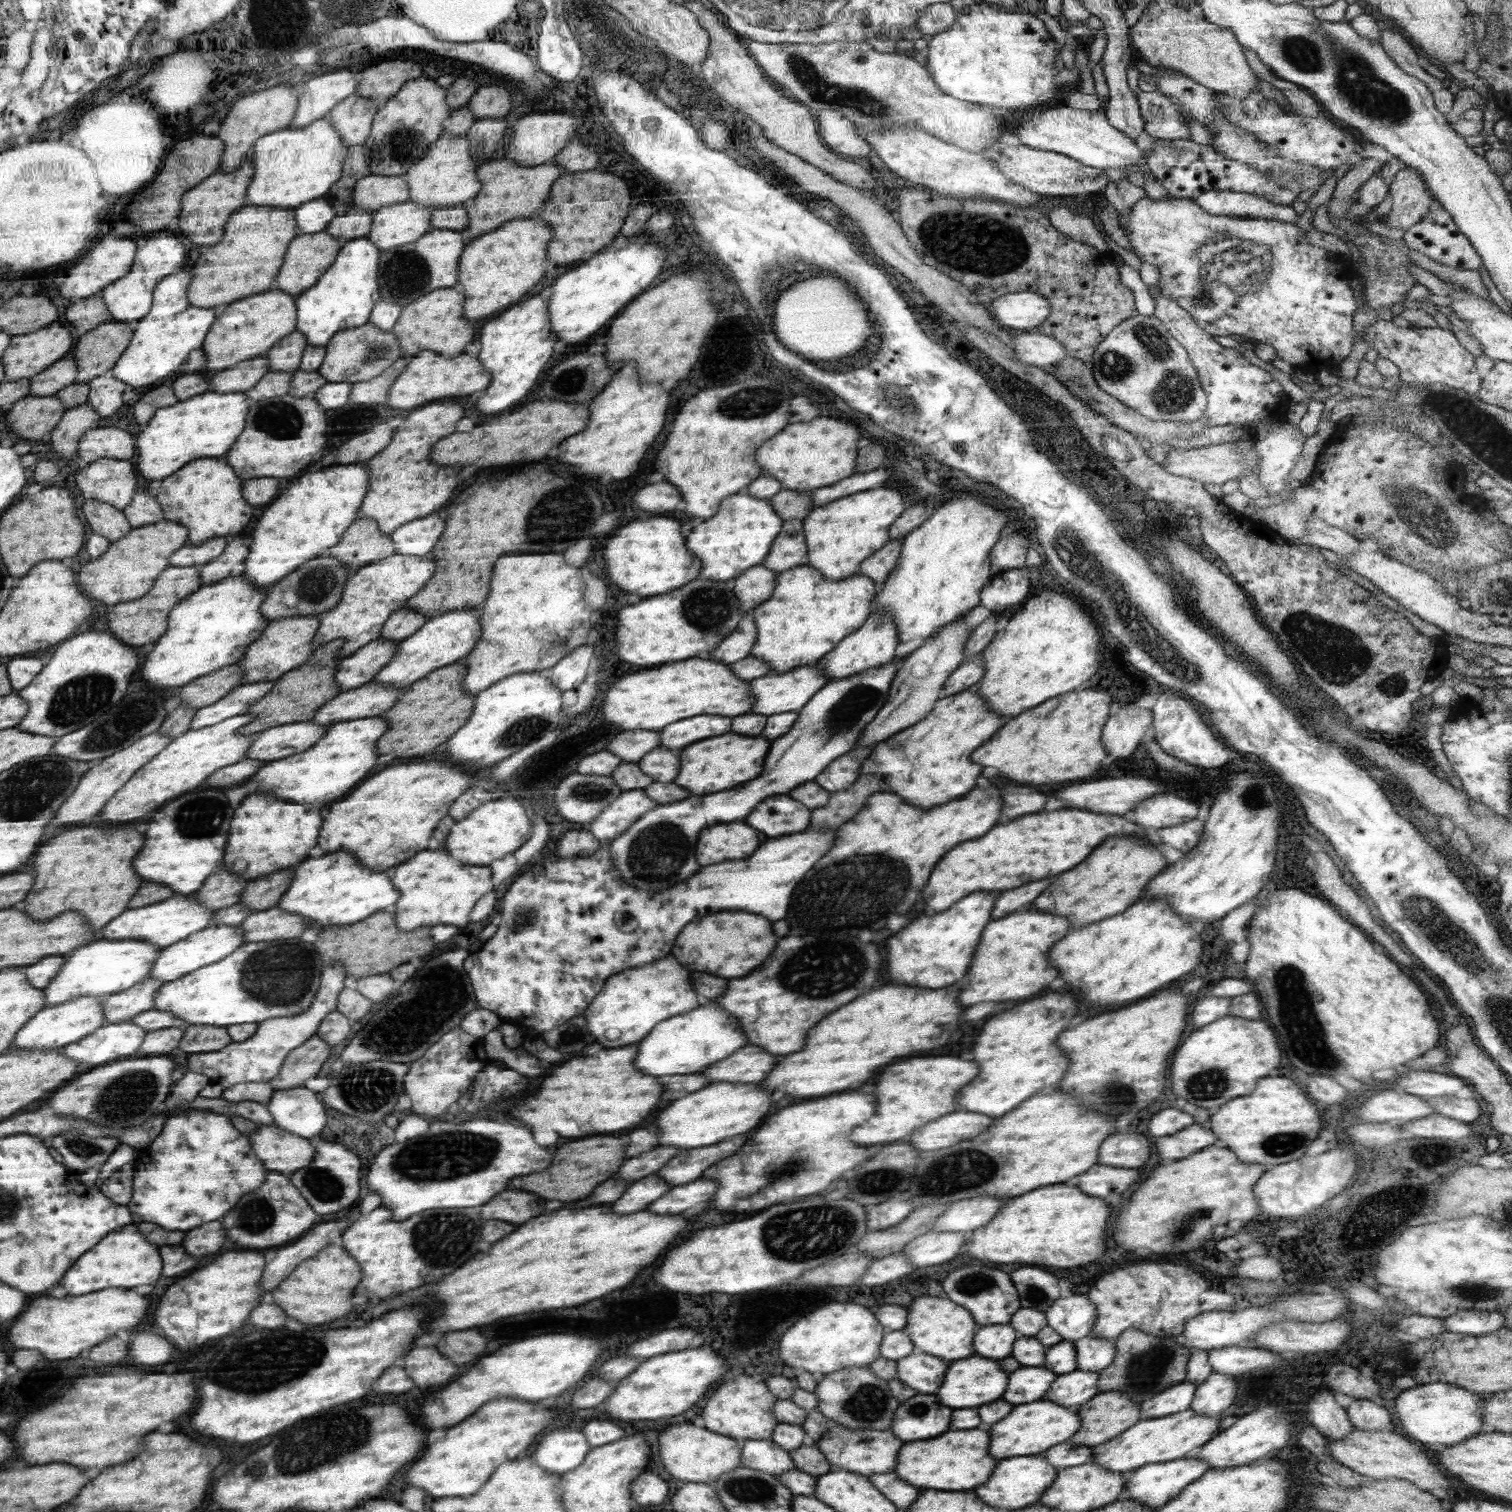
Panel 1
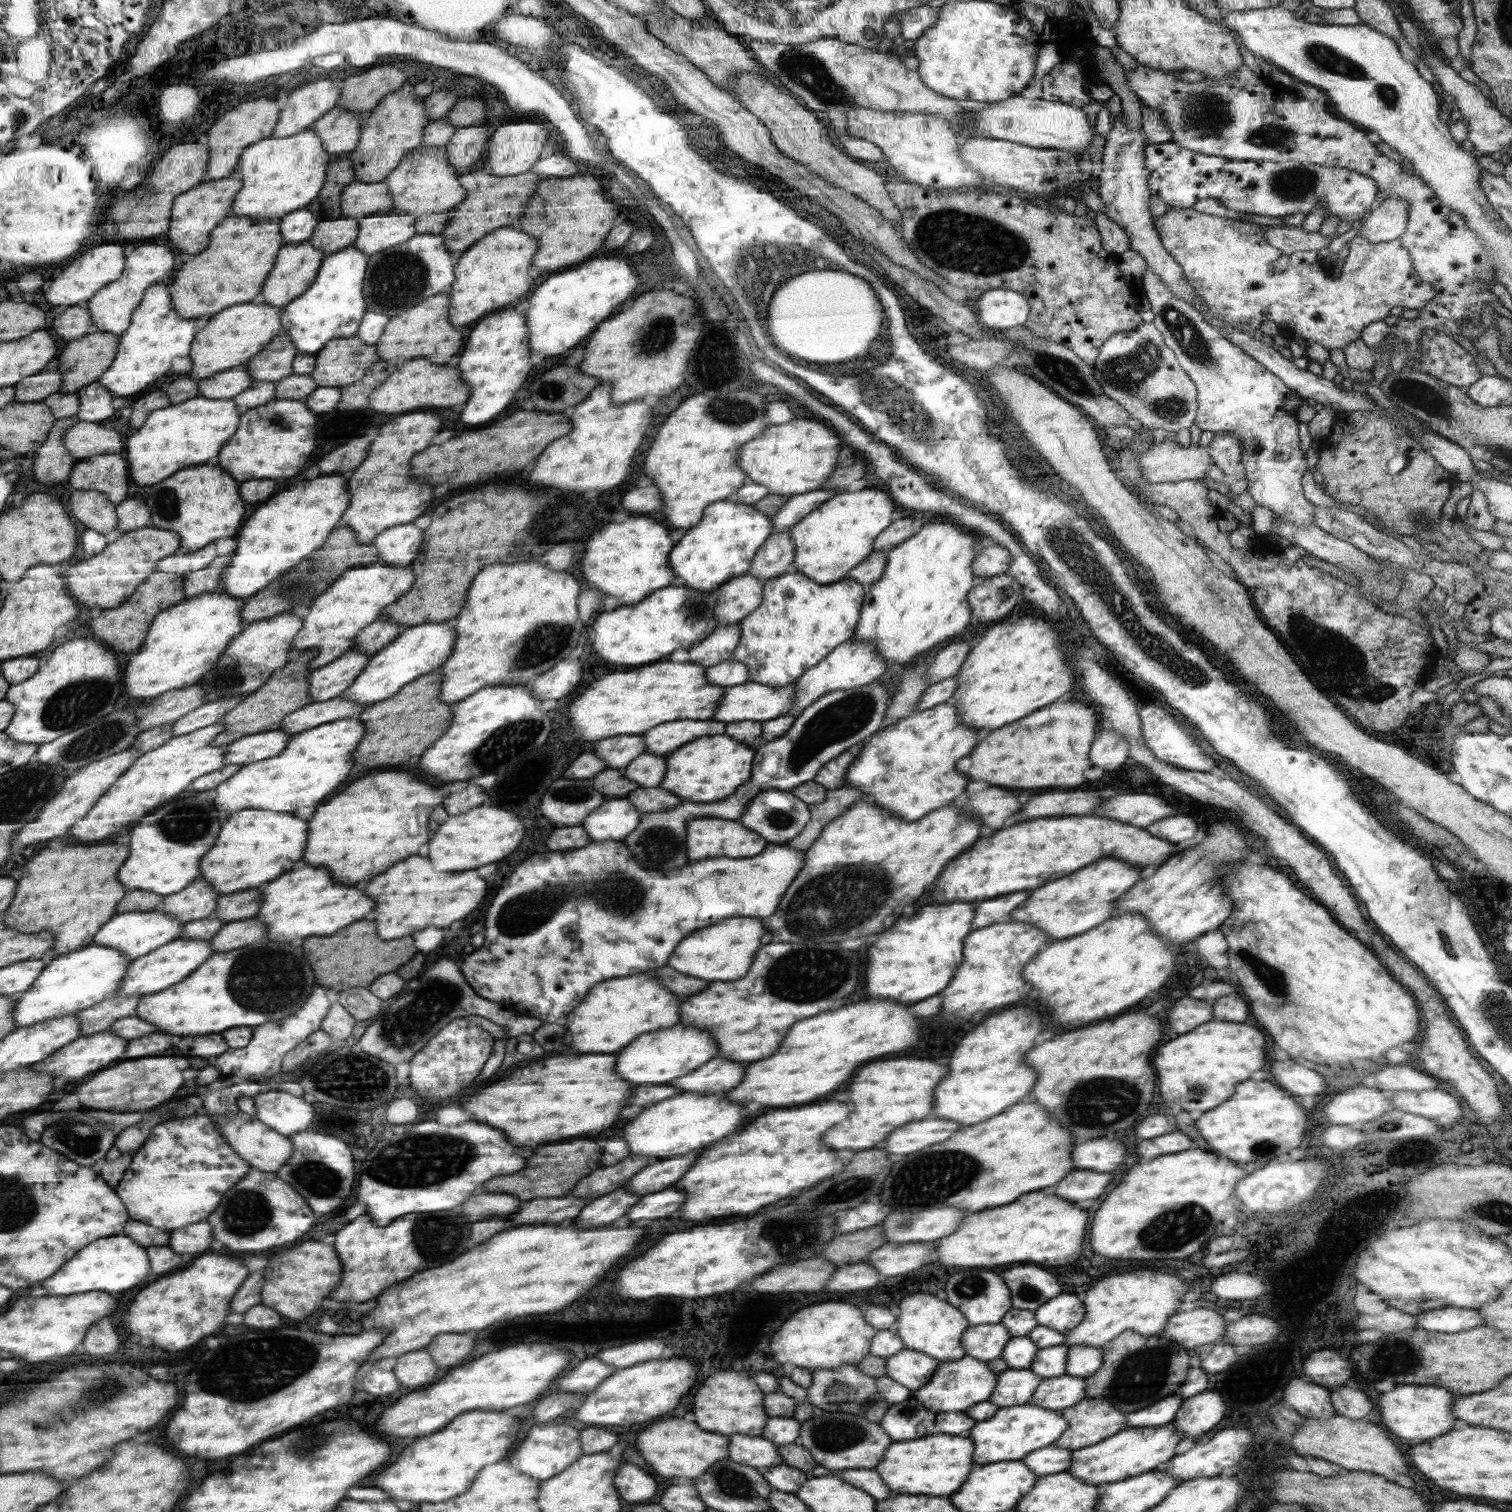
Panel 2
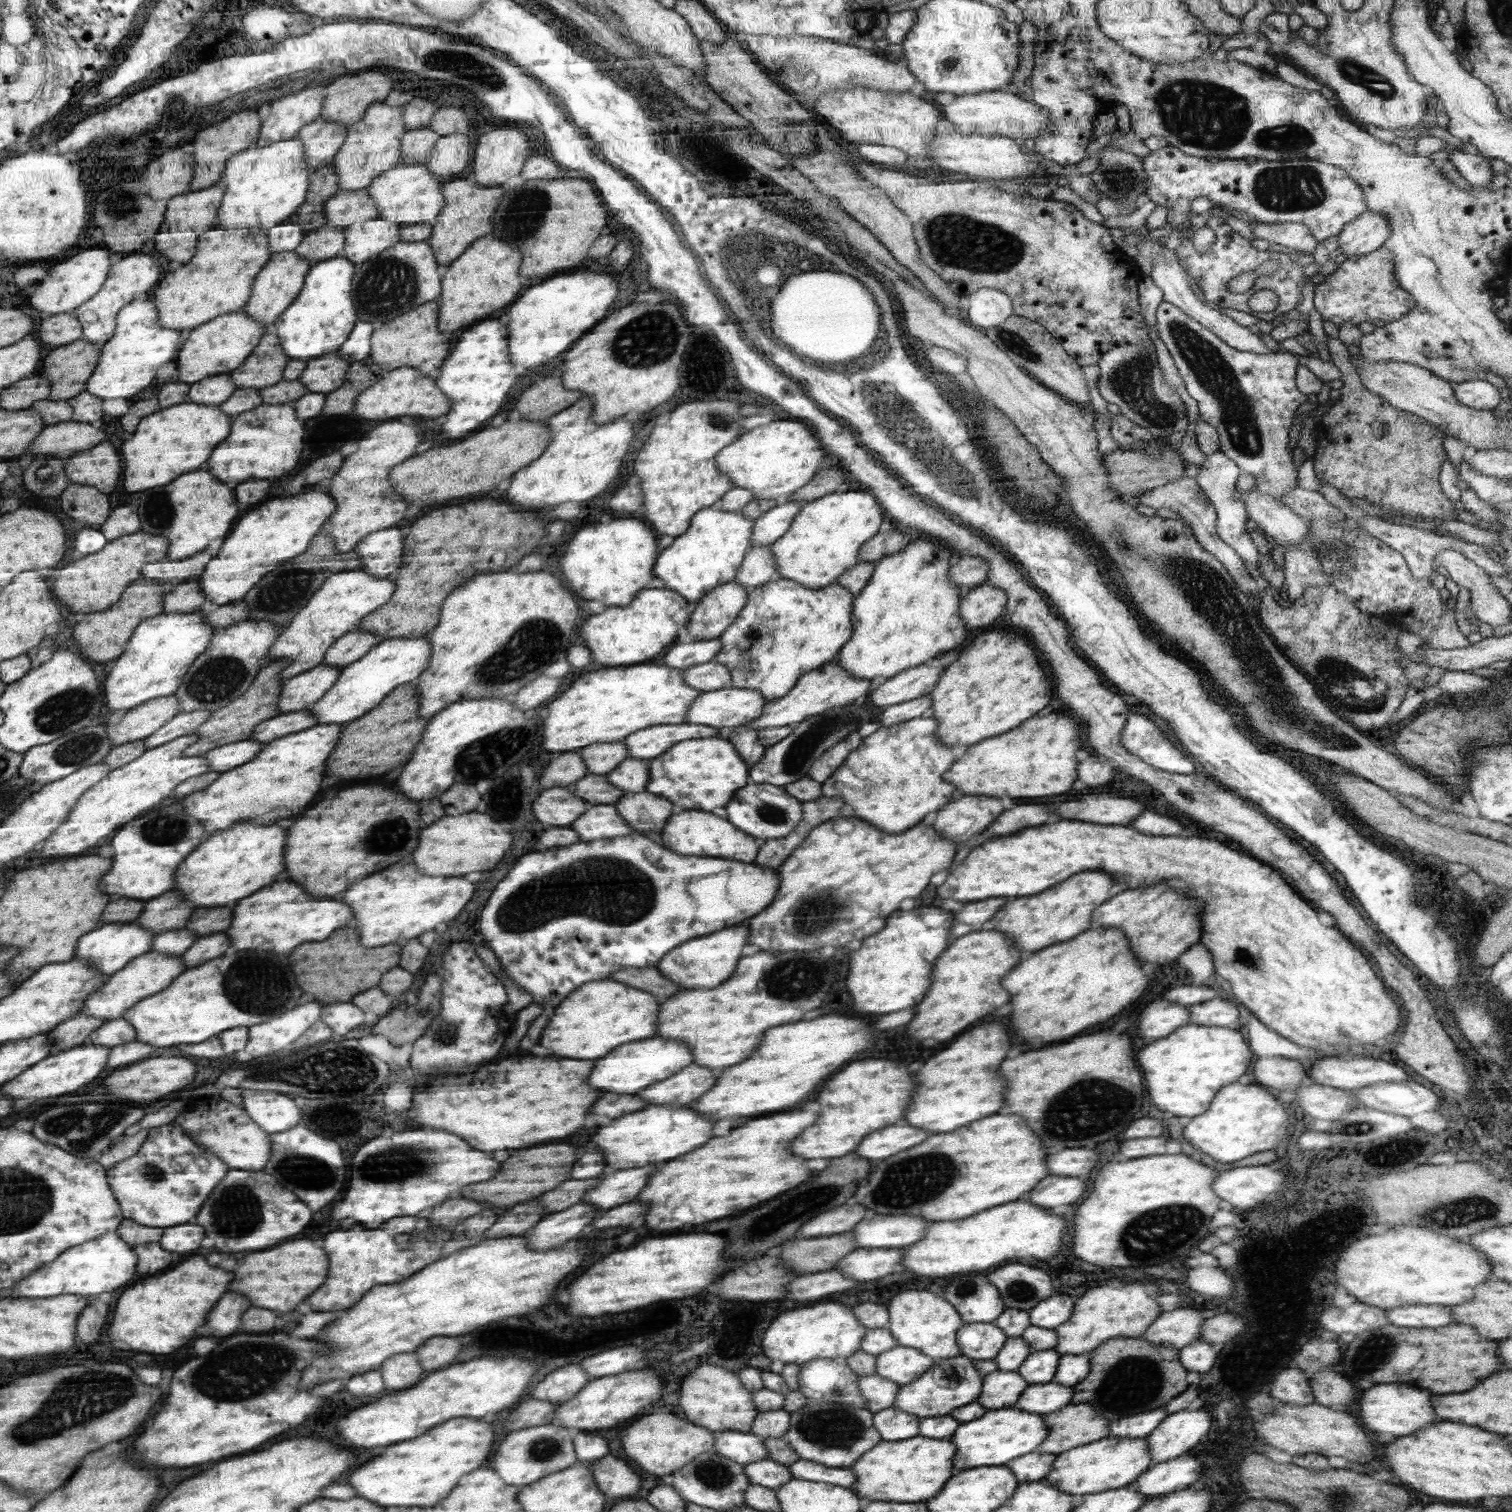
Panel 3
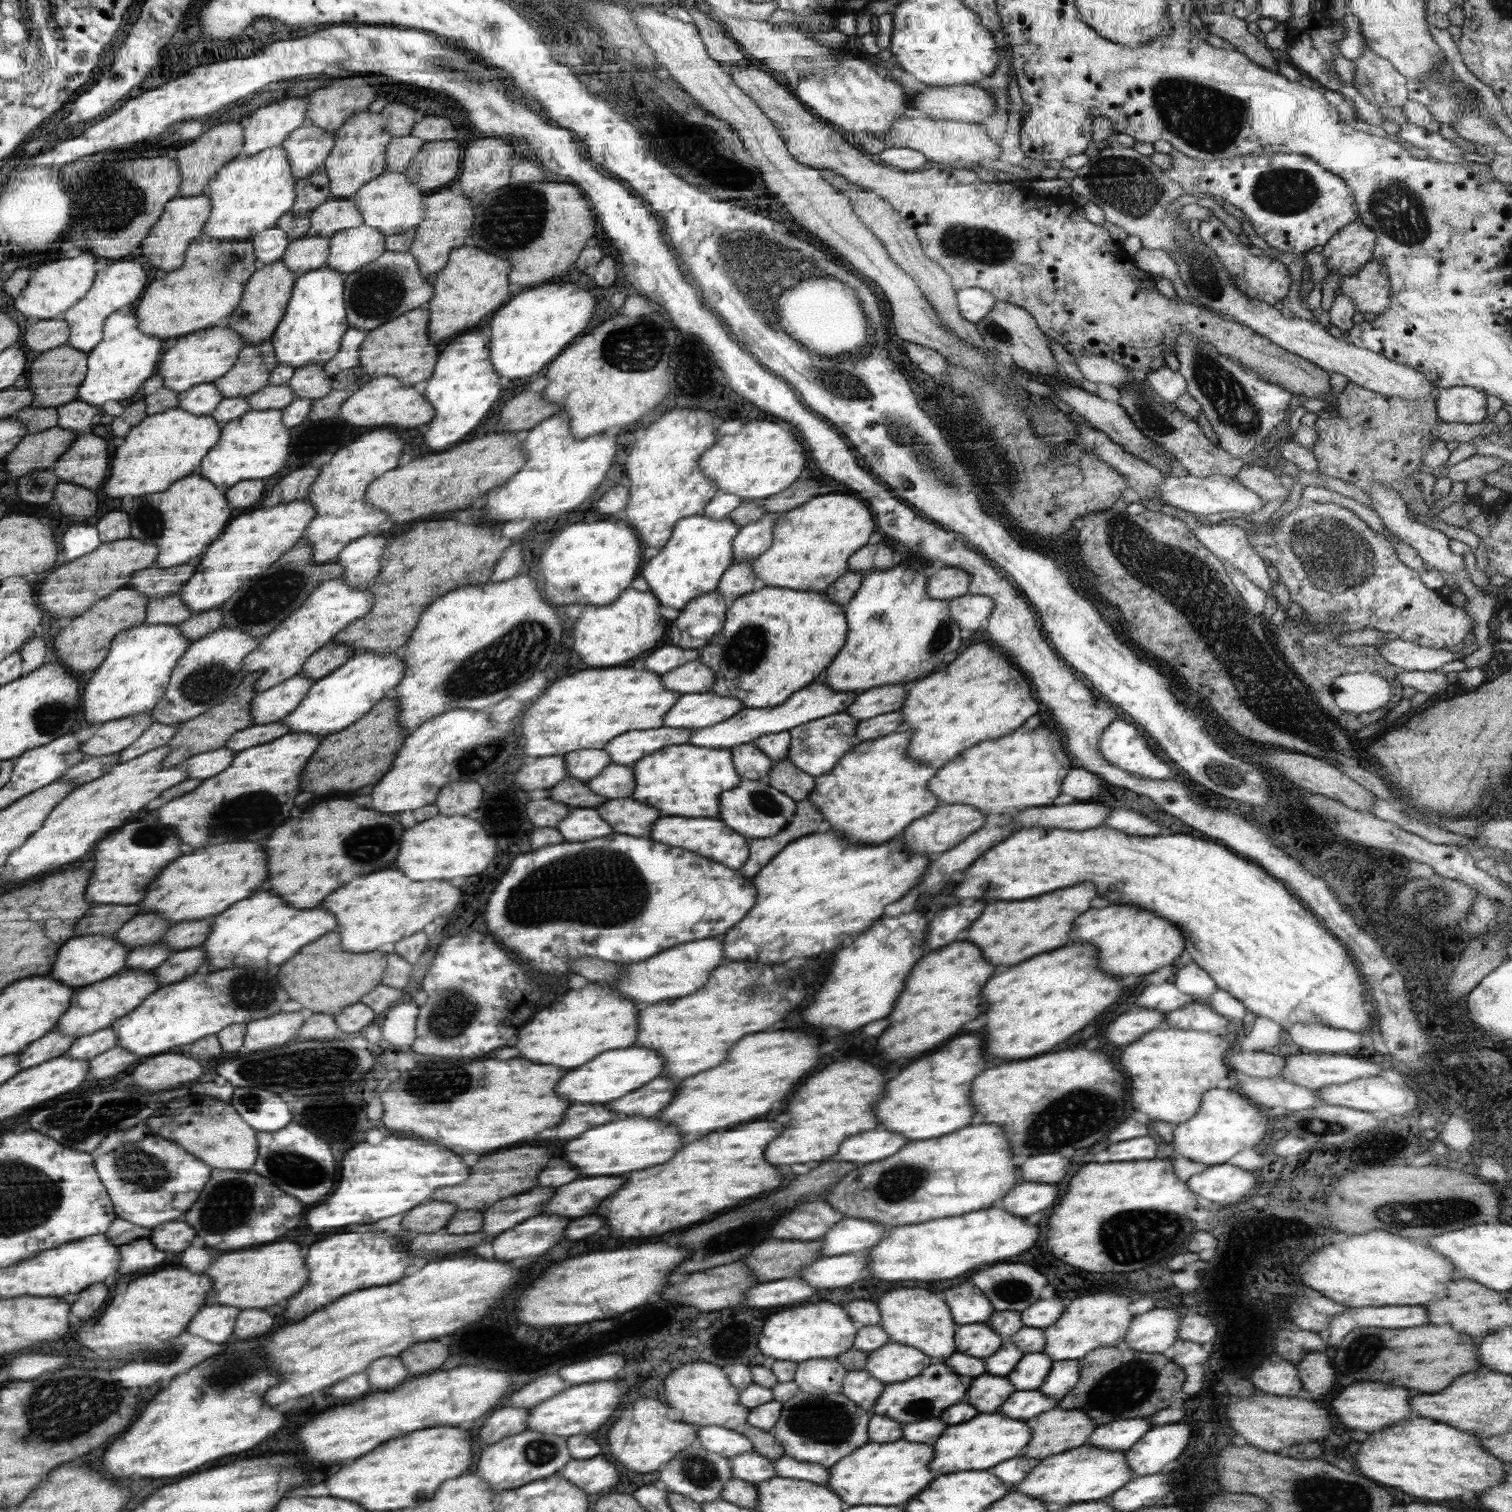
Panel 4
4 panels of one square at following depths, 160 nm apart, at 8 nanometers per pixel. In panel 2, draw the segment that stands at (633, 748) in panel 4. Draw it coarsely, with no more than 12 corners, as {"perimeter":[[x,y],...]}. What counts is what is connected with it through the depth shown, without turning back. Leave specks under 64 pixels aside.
{"perimeter":[[666,722],[644,734],[652,754],[724,734],[726,722]]}

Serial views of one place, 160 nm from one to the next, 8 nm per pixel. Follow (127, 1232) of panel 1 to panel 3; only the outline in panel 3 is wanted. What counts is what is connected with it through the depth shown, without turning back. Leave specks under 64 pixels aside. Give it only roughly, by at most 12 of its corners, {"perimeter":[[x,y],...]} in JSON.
{"perimeter":[[119,1234],[66,1250],[20,1296],[100,1296],[128,1284],[136,1254]]}

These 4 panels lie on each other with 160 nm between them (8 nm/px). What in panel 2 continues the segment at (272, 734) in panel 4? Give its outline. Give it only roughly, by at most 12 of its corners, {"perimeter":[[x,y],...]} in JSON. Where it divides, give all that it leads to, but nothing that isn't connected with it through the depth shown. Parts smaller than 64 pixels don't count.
{"perimeter":[[340,697],[311,703],[282,719],[278,730],[298,734],[358,718],[366,704]]}

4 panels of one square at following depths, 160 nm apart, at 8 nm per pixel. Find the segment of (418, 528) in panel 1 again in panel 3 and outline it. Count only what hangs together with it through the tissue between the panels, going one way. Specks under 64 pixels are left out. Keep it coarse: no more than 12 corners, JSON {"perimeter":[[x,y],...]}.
{"perimeter":[[402,528],[368,534],[354,551],[363,571],[384,578],[401,568]]}

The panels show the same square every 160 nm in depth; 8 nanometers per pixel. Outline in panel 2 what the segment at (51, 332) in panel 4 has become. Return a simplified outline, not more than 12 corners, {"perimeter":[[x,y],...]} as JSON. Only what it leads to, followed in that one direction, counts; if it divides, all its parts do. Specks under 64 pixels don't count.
{"perimeter":[[86,305],[69,306],[51,329],[64,343],[97,330]]}

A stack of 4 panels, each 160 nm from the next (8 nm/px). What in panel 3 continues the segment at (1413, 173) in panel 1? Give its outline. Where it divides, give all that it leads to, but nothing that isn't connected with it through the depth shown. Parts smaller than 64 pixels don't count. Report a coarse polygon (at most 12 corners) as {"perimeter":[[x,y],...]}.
{"perimeter":[[1366,209],[1338,234],[1346,258],[1376,252],[1388,220]]}

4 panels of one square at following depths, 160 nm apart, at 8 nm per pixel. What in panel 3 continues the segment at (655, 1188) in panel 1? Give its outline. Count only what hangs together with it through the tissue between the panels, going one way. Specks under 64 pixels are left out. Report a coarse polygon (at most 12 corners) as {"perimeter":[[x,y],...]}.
{"perimeter":[[574,1204],[546,1216],[526,1234],[534,1250],[548,1250],[578,1236],[600,1212]]}

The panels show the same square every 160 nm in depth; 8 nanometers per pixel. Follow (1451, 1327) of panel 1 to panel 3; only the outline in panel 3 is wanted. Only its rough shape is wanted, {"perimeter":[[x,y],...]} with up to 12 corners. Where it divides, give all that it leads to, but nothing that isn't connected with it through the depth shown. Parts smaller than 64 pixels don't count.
{"perimeter":[[1404,1306],[1387,1314],[1392,1324],[1442,1328],[1454,1324],[1446,1306]]}

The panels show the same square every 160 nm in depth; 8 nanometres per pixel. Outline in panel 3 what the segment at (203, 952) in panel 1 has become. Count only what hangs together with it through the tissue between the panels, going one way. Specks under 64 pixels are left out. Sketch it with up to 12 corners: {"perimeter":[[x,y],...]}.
{"perimeter":[[149,951],[110,975],[80,1013],[107,1021],[169,988],[186,969]]}

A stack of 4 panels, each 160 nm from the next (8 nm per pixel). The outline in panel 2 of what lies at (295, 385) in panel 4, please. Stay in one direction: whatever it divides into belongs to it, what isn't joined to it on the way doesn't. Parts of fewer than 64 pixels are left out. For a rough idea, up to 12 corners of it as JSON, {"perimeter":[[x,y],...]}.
{"perimeter":[[356,335],[335,338],[315,355],[318,387],[364,378],[381,359]]}

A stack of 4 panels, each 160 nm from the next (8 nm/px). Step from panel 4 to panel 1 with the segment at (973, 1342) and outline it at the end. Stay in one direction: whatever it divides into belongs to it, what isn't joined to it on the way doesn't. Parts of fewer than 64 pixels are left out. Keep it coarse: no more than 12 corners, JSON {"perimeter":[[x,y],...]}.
{"perimeter":[[1009,1324],[975,1331],[974,1350],[984,1358],[1011,1356],[1018,1332]]}

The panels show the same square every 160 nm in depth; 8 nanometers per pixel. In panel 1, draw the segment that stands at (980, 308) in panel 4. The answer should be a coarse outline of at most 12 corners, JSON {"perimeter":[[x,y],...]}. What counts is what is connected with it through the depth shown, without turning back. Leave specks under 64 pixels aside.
{"perimeter":[[1035,292],[996,298],[989,311],[1000,326],[1029,332],[1051,305]]}

